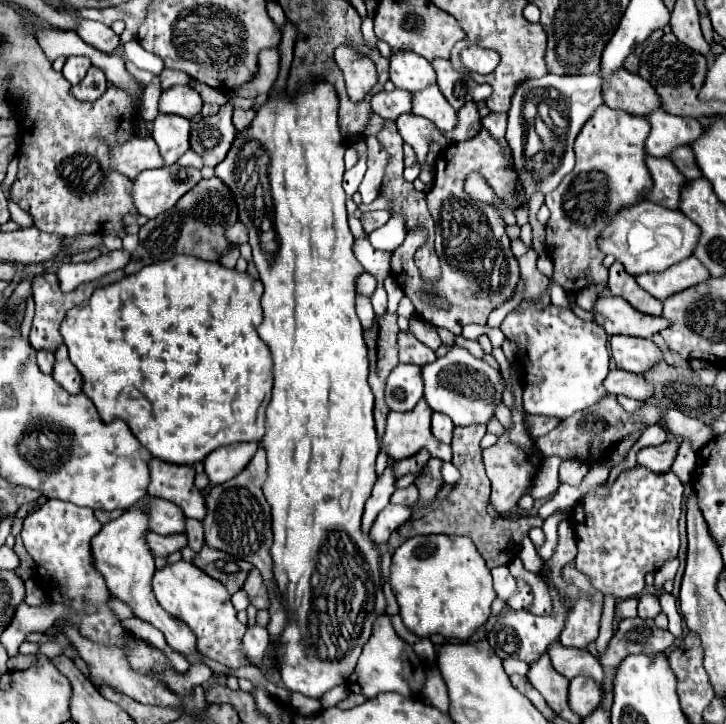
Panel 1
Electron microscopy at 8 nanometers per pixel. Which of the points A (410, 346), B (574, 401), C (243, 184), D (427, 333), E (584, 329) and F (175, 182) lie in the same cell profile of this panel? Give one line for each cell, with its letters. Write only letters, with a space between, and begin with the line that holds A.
A
B E
C
D
F

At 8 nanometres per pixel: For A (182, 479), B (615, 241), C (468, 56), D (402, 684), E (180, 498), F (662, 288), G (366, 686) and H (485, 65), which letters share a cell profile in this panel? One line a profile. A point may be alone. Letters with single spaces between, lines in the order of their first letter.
A E
B
C H
D G
F

